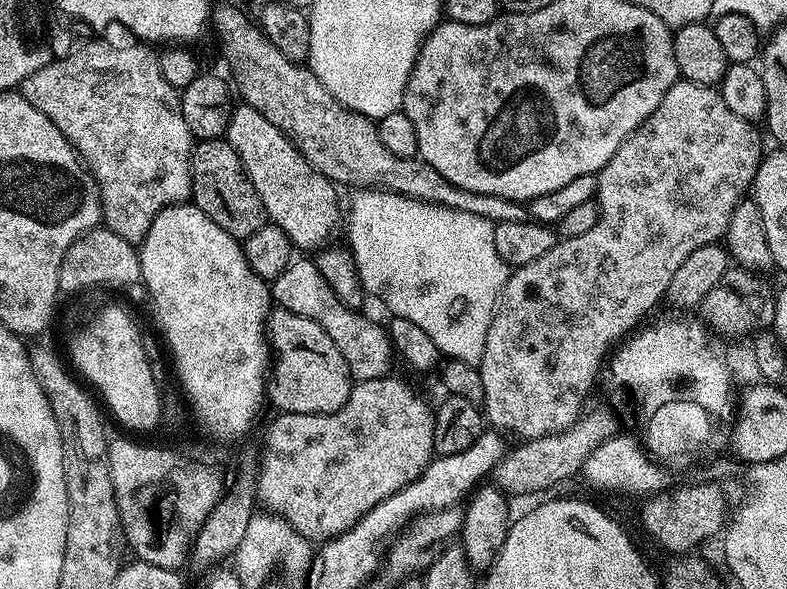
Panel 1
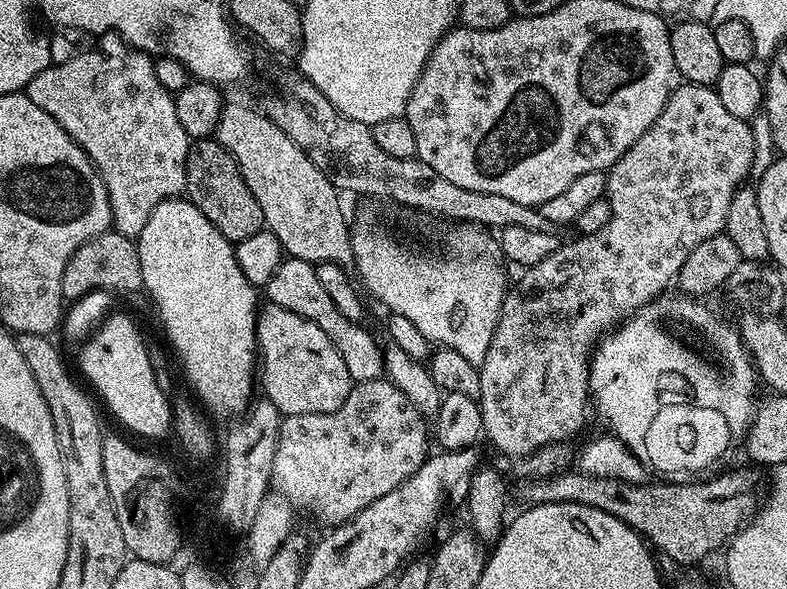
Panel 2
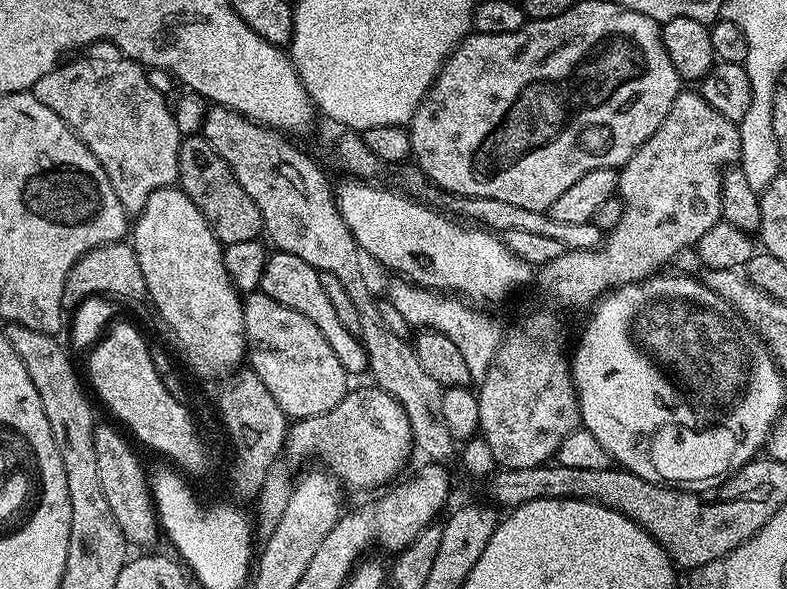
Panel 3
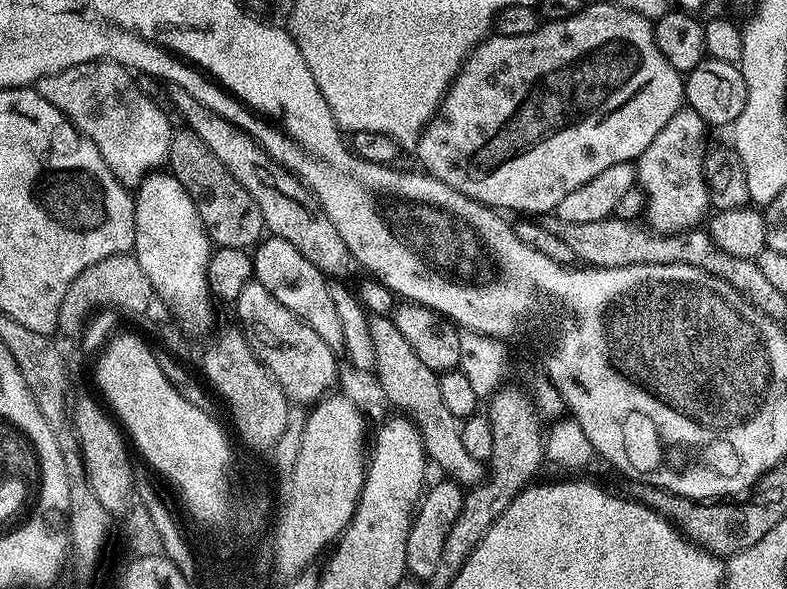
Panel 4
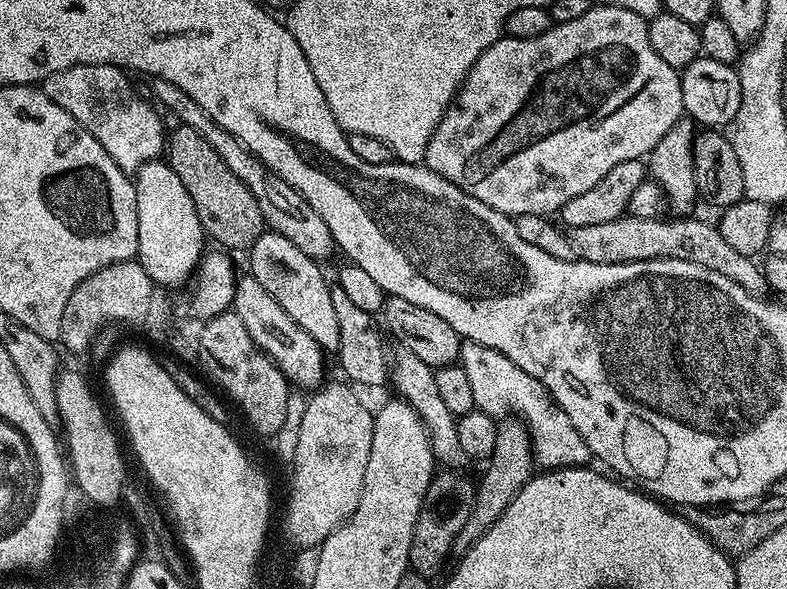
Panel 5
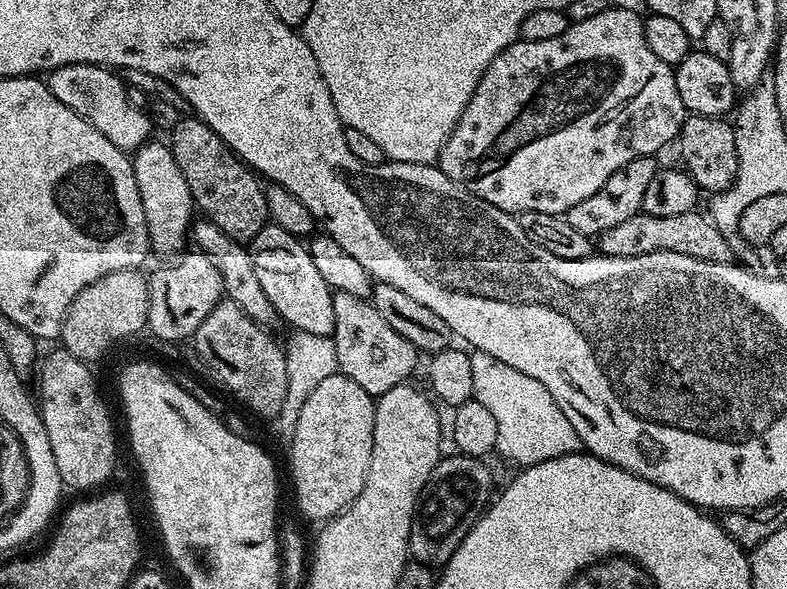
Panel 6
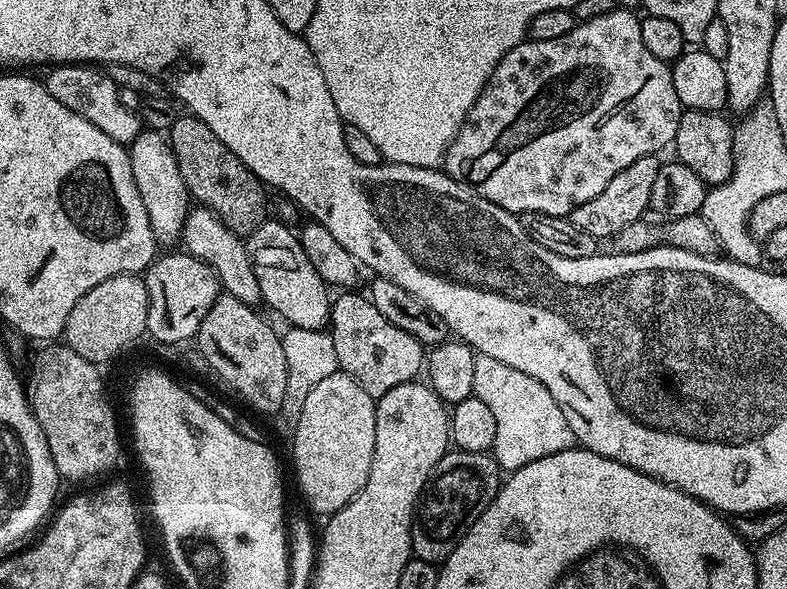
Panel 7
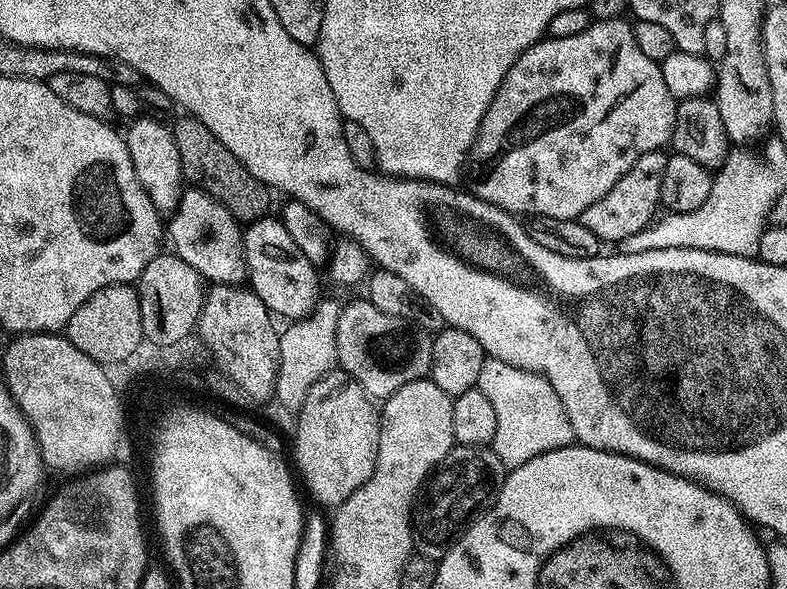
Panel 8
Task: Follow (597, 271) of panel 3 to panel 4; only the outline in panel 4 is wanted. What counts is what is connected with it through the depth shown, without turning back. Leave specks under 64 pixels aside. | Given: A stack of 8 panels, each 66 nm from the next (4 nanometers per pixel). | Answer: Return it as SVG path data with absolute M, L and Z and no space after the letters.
M685 106L662 126L662 130L658 130L654 142L650 142L640 159L635 161L636 184L644 194L647 227L651 231L659 234L687 232L709 215L708 182L704 177L705 157L710 152L708 132L709 125L702 117Z

